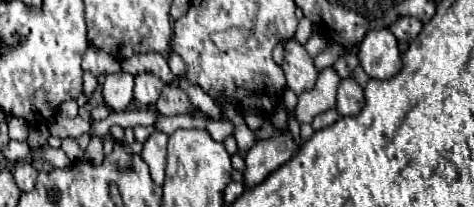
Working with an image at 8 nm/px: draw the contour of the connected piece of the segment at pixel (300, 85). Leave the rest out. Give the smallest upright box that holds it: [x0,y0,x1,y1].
[282,39,318,95]

